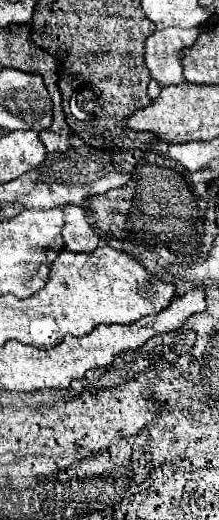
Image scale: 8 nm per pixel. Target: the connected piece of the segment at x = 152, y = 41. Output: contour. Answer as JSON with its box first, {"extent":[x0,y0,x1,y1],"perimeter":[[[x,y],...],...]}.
{"extent":[144,28,194,86],"perimeter":[[[168,28],[168,30],[156,30],[154,34],[150,34],[148,36],[148,40],[146,40],[146,56],[144,56],[144,60],[146,60],[146,66],[148,66],[148,70],[150,70],[150,74],[152,74],[152,78],[154,80],[158,80],[158,84],[160,86],[168,86],[168,84],[180,84],[180,82],[184,82],[184,76],[182,76],[182,56],[184,56],[184,48],[190,48],[190,44],[194,42],[194,40],[190,40],[190,42],[186,42],[186,30],[180,30],[180,28]]]}

